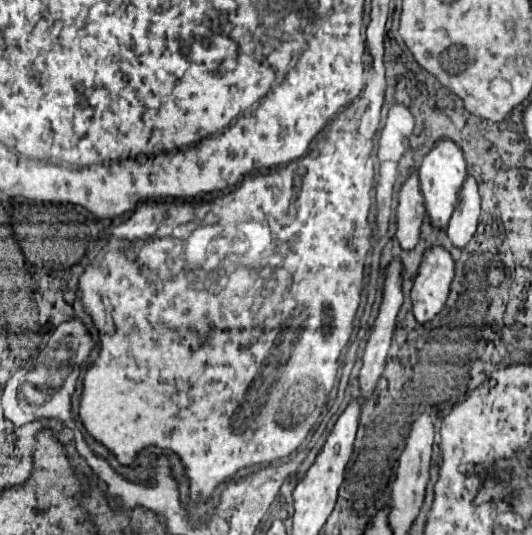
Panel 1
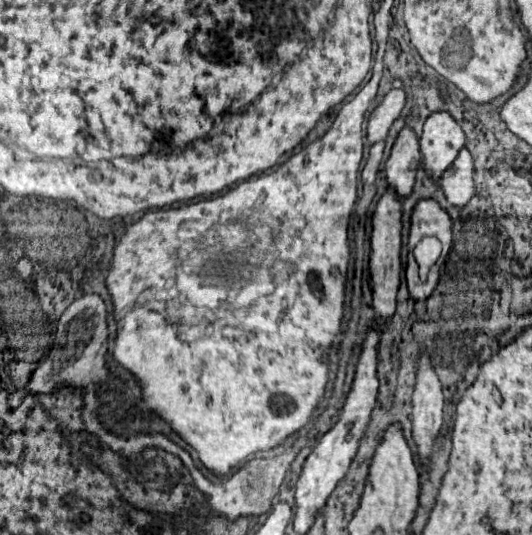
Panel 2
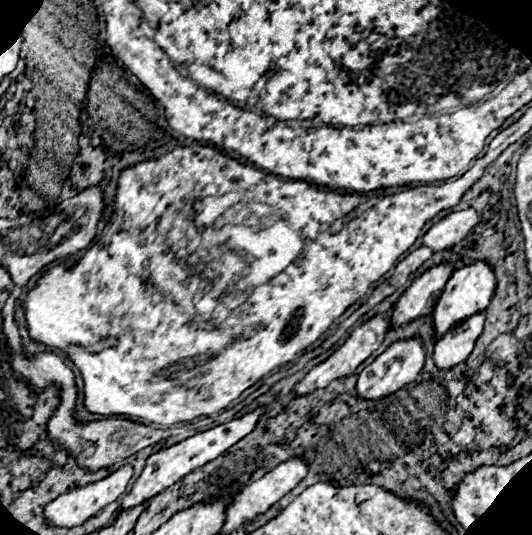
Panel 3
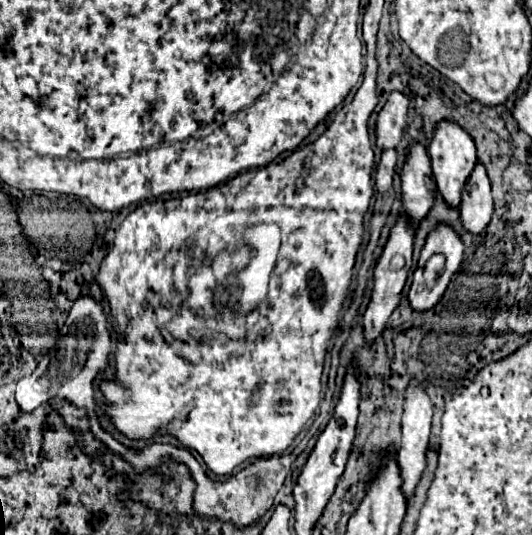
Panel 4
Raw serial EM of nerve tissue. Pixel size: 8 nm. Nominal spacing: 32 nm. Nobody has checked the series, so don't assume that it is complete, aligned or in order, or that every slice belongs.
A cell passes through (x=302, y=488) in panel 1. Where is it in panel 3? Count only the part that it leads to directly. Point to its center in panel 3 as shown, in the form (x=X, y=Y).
(x=163, y=469)

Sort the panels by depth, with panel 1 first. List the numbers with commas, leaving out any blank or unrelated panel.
1, 3, 4, 2

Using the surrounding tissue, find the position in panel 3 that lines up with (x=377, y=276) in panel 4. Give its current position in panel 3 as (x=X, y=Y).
(x=348, y=337)

